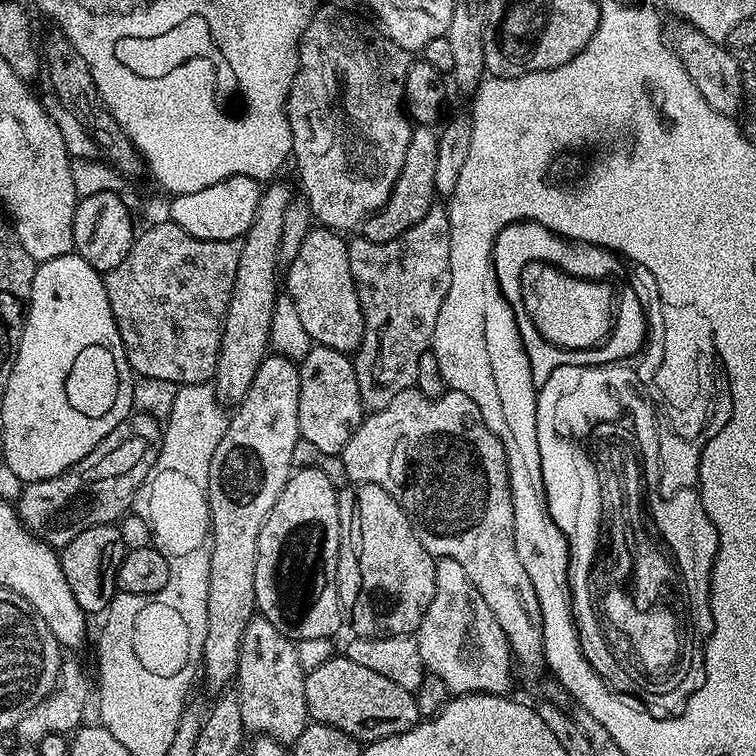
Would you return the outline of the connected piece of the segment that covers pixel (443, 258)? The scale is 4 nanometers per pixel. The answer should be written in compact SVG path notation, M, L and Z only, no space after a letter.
M433 206L426 214L426 218L422 218L422 222L414 222L414 226L410 226L410 230L406 230L402 234L398 234L398 238L394 238L390 242L370 242L363 238L354 238L348 240L348 257L350 258L350 274L356 283L356 293L360 299L362 306L362 314L364 315L364 333L362 334L362 342L360 347L354 353L354 363L356 366L356 377L358 378L358 390L360 397L368 412L380 412L386 406L390 406L390 401L397 394L402 394L402 390L407 388L415 388L416 379L418 378L418 358L422 358L422 354L429 351L432 347L432 335L434 334L434 322L438 322L438 310L442 310L442 298L446 298L446 290L450 290L450 254L452 253L452 229L450 228L450 218L448 217L447 207Z

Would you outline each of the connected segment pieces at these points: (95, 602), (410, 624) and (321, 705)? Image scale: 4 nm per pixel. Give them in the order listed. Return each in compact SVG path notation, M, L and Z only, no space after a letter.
M103 524L90 530L82 530L78 538L74 538L67 546L59 549L62 574L66 574L66 583L74 594L74 602L78 602L78 606L85 614L103 613L116 595L118 591L116 579L125 551L122 534L116 524Z
M349 483L347 488L339 489L338 514L340 515L340 557L338 558L338 574L336 583L340 586L340 606L346 613L346 620L352 623L353 637L368 636L369 638L382 638L383 636L411 636L417 631L436 593L436 560L424 549L422 542L416 536L416 529L407 512L386 490L373 484Z
M334 654L322 662L322 666L307 669L304 685L309 717L315 723L334 726L361 742L408 732L422 719L413 693L402 690L402 686L390 682L390 678L382 678L382 674L374 674L367 666L357 666L343 654Z

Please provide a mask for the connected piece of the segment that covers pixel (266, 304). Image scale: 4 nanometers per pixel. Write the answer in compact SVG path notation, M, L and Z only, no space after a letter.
M269 183L261 191L254 222L243 237L242 253L234 276L234 290L231 291L230 306L227 307L224 319L222 346L219 347L218 362L212 379L216 396L222 404L237 404L243 400L270 346L271 320L280 290L276 264L280 260L282 223L286 206L292 199L289 188L276 183Z

